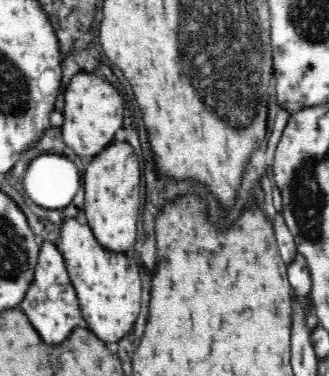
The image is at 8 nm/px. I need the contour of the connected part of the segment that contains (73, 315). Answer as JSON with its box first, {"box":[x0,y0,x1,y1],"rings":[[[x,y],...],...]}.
{"box":[20,242,86,344],"rings":[[[42,242],[36,274],[34,274],[32,286],[30,286],[24,302],[20,304],[20,308],[26,312],[32,326],[38,330],[42,340],[48,342],[48,344],[60,344],[64,338],[68,338],[68,334],[76,326],[86,328],[86,322],[84,322],[84,318],[80,314],[81,308],[76,291],[66,270],[64,257],[55,243]]]}

